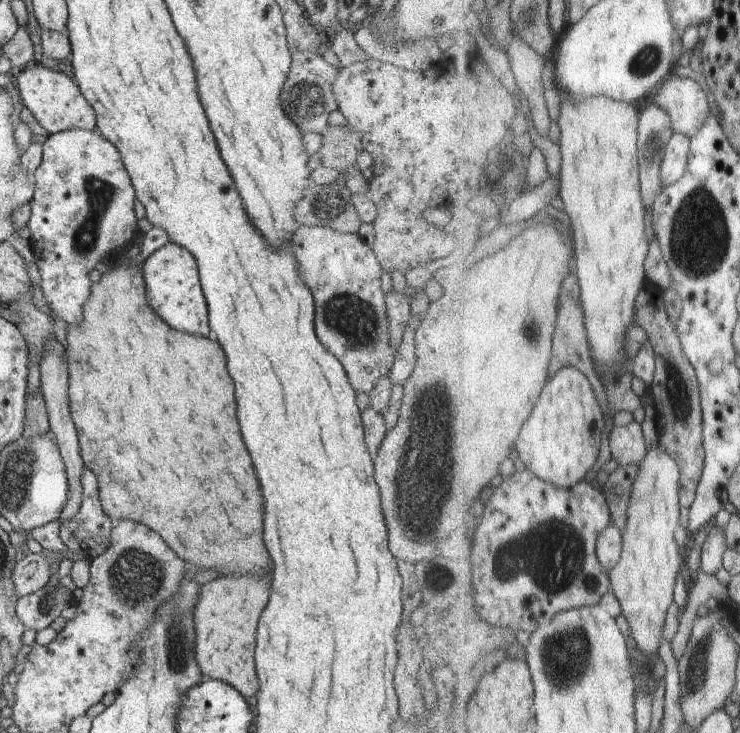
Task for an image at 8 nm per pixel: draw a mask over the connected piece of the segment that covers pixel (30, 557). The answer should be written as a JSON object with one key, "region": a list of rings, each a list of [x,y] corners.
{"region":[[[49,551],[48,554],[27,552],[27,556],[16,562],[12,572],[12,582],[17,599],[37,592],[50,583],[50,579],[53,579],[53,575],[49,572],[53,564],[50,560],[52,554],[55,552]]]}

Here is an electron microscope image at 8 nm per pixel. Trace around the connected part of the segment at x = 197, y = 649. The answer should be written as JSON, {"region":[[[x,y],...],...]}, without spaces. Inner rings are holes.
{"region":[[[270,574],[268,582],[258,582],[252,576],[226,575],[214,582],[201,586],[194,608],[194,660],[202,672],[202,680],[220,680],[238,690],[238,694],[248,698],[258,692],[254,664],[254,638],[256,624],[266,608],[270,594]]]}

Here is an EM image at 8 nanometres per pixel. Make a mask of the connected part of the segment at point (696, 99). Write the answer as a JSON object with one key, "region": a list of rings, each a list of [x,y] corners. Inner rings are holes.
{"region":[[[673,74],[657,92],[655,102],[672,116],[676,133],[694,138],[714,114],[708,92],[692,76],[680,78]]]}

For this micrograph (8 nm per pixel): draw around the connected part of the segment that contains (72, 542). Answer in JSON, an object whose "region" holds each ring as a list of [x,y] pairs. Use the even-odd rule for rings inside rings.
{"region":[[[84,468],[81,476],[81,486],[80,509],[74,514],[74,518],[61,523],[60,539],[74,553],[82,552],[88,560],[92,560],[100,556],[110,546],[113,525],[110,518],[103,512],[99,498],[98,482],[94,472]]]}

